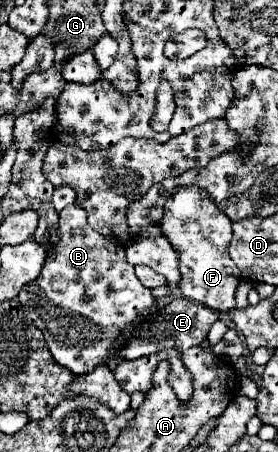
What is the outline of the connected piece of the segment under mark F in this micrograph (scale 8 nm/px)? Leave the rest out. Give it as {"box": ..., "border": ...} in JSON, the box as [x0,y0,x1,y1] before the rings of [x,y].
{"box":[163,187,241,309],"border":[[[181,187],[175,191],[175,195],[167,201],[163,215],[163,235],[181,253],[181,293],[211,309],[233,309],[235,289],[241,283],[241,273],[229,257],[233,223],[213,205],[209,195],[195,187]]]}

